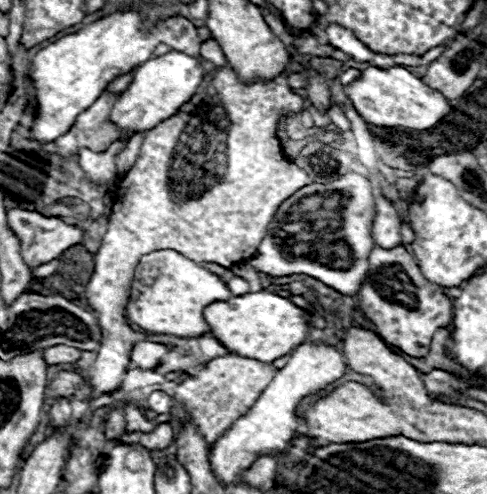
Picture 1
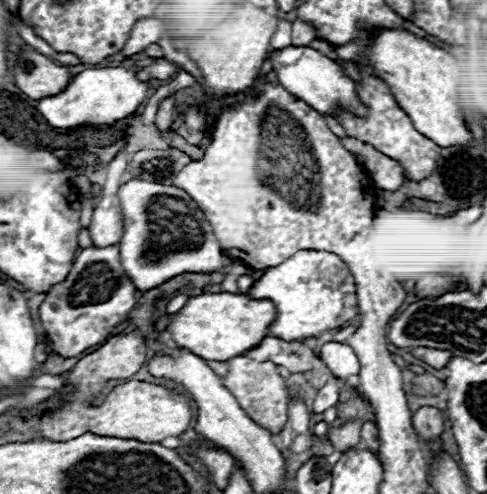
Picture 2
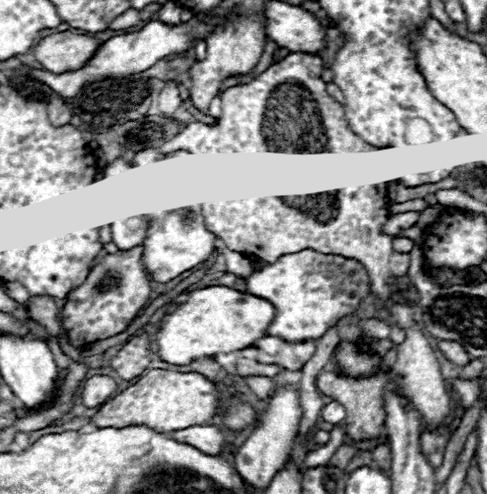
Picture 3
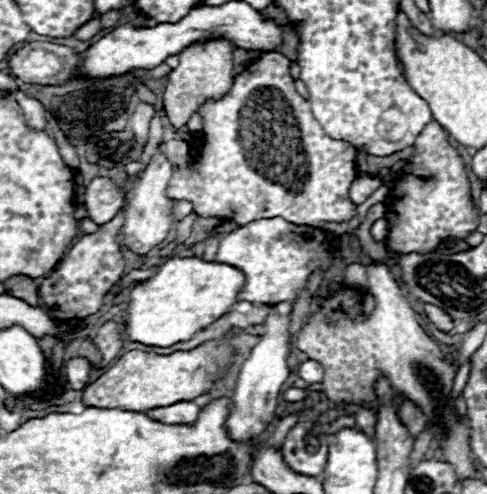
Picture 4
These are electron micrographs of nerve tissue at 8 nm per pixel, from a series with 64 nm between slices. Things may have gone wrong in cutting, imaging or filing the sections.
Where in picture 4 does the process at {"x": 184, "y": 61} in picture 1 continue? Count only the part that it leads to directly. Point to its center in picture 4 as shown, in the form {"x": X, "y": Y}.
{"x": 128, "y": 48}

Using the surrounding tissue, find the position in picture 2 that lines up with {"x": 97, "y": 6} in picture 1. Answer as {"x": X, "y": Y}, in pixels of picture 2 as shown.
{"x": 389, "y": 6}

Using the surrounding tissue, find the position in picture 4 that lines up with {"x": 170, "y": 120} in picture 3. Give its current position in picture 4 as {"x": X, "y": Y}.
{"x": 146, "y": 133}

